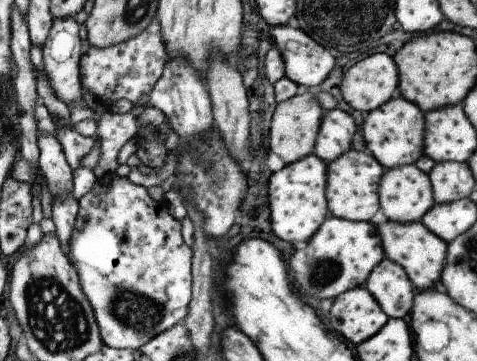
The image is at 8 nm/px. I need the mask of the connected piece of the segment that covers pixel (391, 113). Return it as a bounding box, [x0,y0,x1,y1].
[360,97,424,169]

